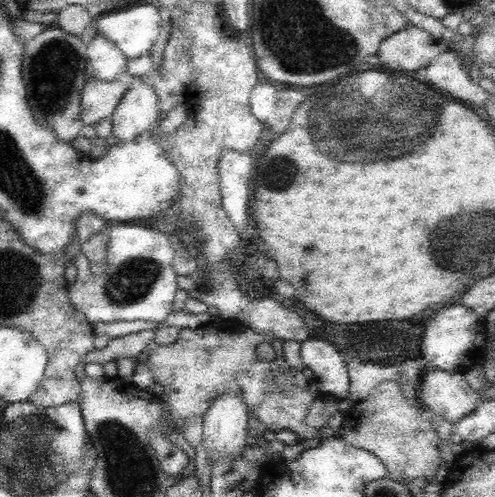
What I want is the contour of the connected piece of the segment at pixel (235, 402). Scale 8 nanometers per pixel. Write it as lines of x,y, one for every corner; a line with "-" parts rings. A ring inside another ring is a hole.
220,395
203,414
201,442
210,466
216,461
242,457
248,432
248,409
240,397

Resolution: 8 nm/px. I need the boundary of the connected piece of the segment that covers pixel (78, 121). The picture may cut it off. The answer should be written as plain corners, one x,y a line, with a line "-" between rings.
59,28
43,30
25,42
21,66
23,83
30,100
30,110
40,121
50,125
64,142
74,140
83,124
81,92
87,83
86,47
79,36

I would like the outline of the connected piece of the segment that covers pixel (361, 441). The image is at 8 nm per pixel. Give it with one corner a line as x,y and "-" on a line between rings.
394,380
382,382
370,391
370,396
343,412
344,422
338,430
338,438
378,457
386,466
389,479
430,480
443,462
437,447
439,437
432,425
435,414
424,410
420,403
417,407
410,405
400,387

